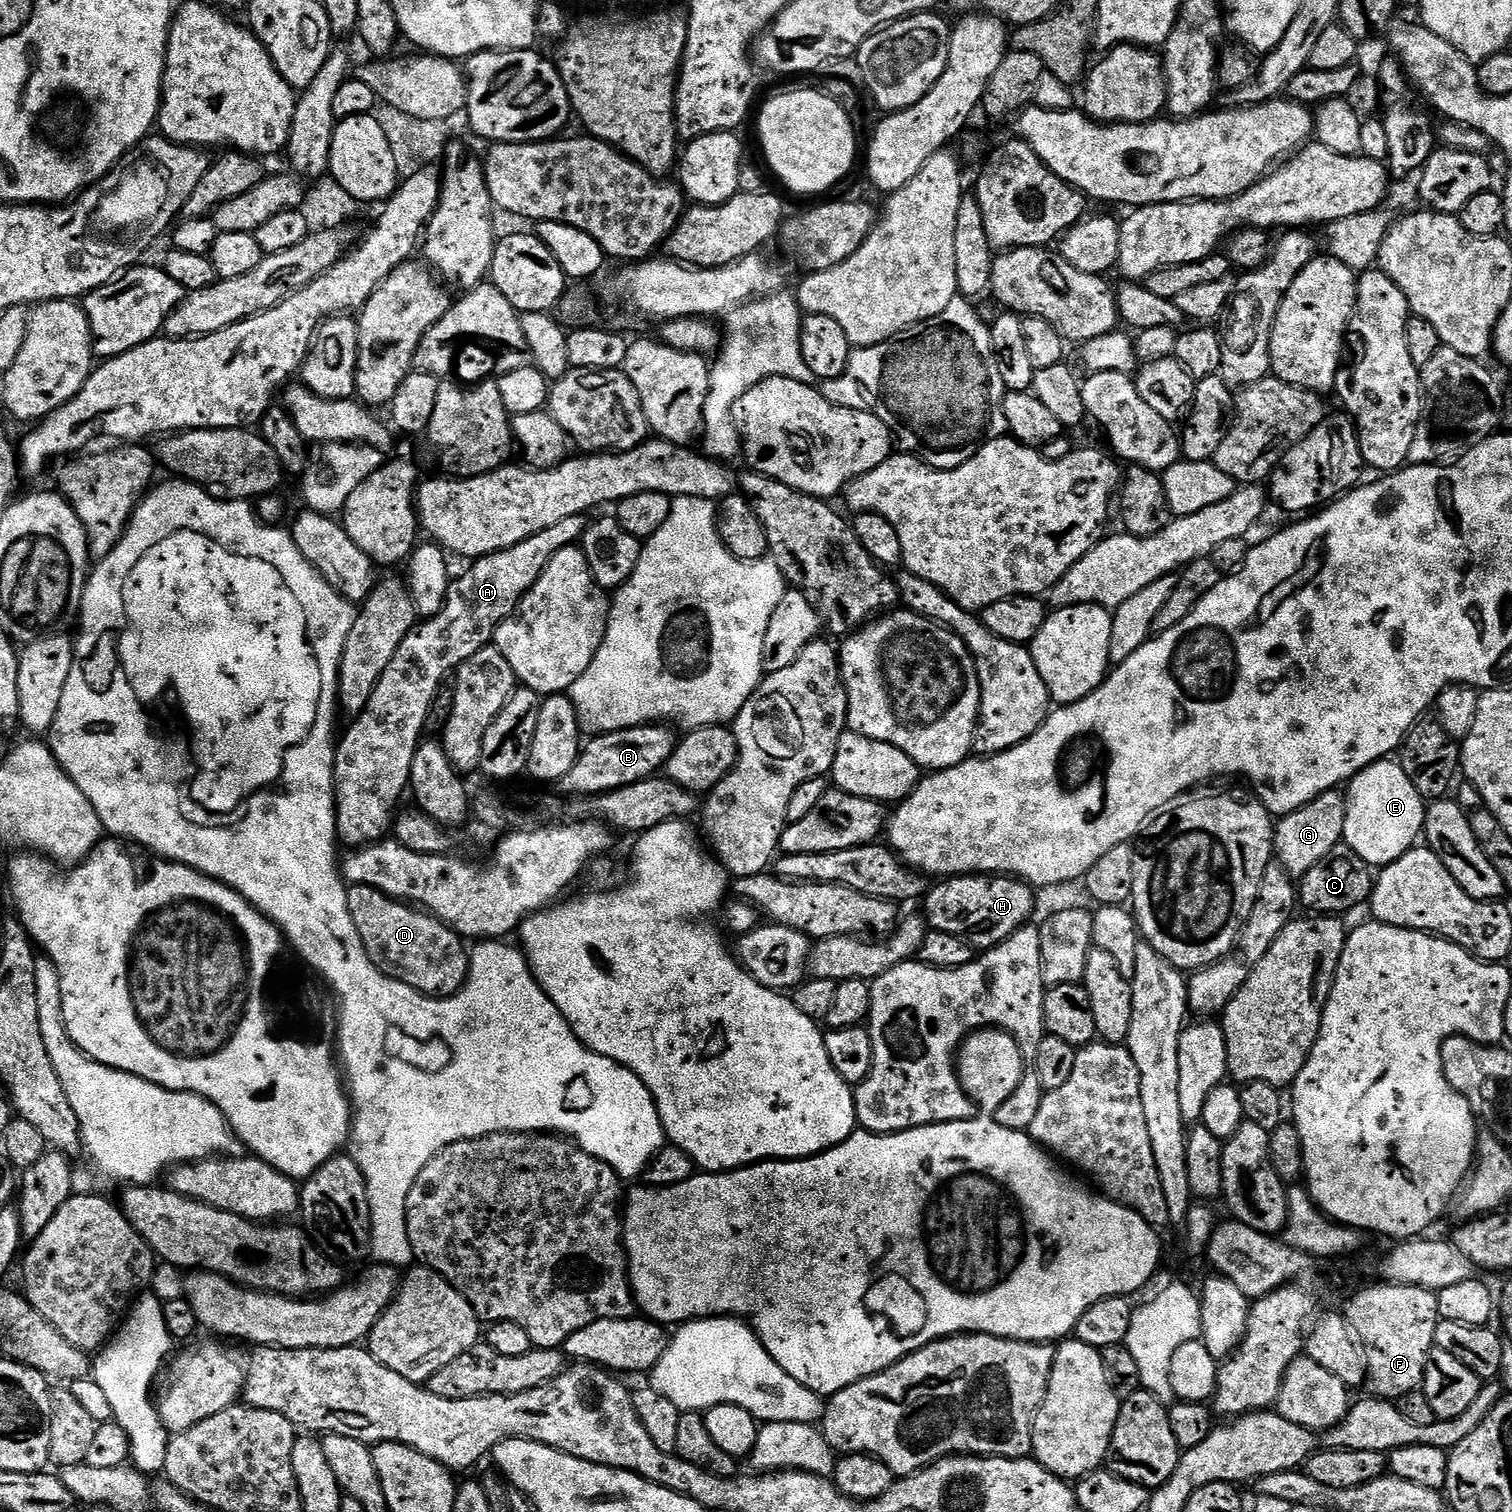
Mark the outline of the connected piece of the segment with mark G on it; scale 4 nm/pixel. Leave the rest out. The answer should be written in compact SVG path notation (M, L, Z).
M1333 790L1331 792L1324 792L1319 798L1308 803L1306 807L1291 812L1290 815L1283 816L1277 821L1273 829L1273 853L1275 859L1282 864L1291 877L1299 878L1305 876L1318 862L1329 859L1336 850L1334 848L1337 845L1341 845L1345 830L1346 808L1347 801L1345 797L1339 791Z

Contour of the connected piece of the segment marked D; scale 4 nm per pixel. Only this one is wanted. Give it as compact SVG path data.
M361 884L348 888L348 905L354 926L358 926L362 946L370 962L374 962L382 974L409 984L426 996L437 998L453 996L464 985L468 977L470 952L465 941L447 924L411 904Z

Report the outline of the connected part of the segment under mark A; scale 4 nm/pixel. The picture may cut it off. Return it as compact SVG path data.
M571 516L565 518L563 522L558 522L555 526L550 526L550 530L542 530L538 534L534 534L530 538L526 538L526 542L518 542L518 546L510 546L501 552L495 552L489 556L481 556L479 560L475 561L460 577L453 579L448 585L448 593L446 594L446 602L442 606L442 610L438 614L421 619L415 628L410 630L410 634L406 634L406 638L402 638L402 646L398 646L398 651L394 653L394 658L390 658L390 666L386 666L386 670L382 674L382 678L378 678L378 686L374 686L374 694L370 694L370 702L366 702L366 706L355 717L356 720L348 728L348 733L343 737L339 737L336 745L336 835L341 845L345 844L345 849L355 850L358 848L366 848L369 844L379 844L381 840L385 839L393 831L394 817L397 815L398 807L396 803L399 802L403 796L409 791L410 785L408 779L410 778L410 766L414 762L414 754L416 747L422 743L422 737L425 735L426 729L430 724L430 717L432 715L432 704L436 701L436 697L442 691L444 679L451 677L460 665L465 664L470 658L474 658L474 654L478 654L478 650L489 647L493 643L496 635L496 627L502 623L507 616L511 616L516 611L516 607L520 604L520 599L525 596L534 586L534 582L538 582L540 571L550 562L550 558L554 558L554 554L558 554L558 550L563 548L573 547L583 537L584 529L586 527L586 520L584 516Z

